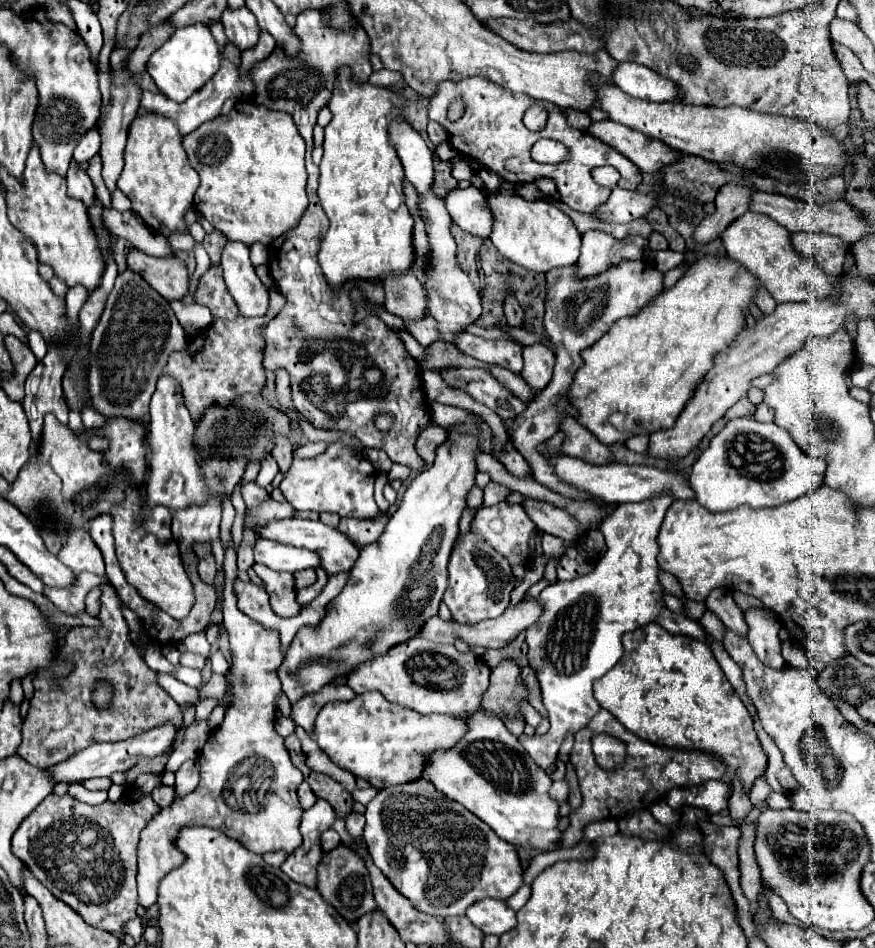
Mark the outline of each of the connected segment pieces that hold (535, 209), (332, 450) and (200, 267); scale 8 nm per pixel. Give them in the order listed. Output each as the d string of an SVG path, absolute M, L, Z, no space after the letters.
M503 182L495 194L489 194L487 204L493 212L493 230L489 238L507 260L543 274L551 268L577 262L581 234L573 226L571 218L557 206L549 202L529 202L523 196L517 196L511 182Z
M341 440L327 444L325 452L315 458L295 458L289 470L289 476L281 482L281 492L287 502L297 510L315 510L315 512L333 512L341 518L379 518L383 512L377 508L373 498L377 472L365 452L355 446L347 446Z
M201 243L195 245L193 252L196 259L196 269L191 276L191 294L197 290L197 282L199 282L201 275L211 267L210 258Z

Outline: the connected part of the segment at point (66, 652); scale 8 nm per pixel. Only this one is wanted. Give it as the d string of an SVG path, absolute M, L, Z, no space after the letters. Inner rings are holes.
M109 582L101 584L99 588L99 618L103 628L75 626L67 632L63 644L57 648L57 656L61 656L61 660L65 660L65 664L69 664L73 670L67 676L57 678L45 668L33 676L35 692L23 722L23 742L17 754L35 766L55 766L89 744L125 740L163 722L173 722L177 730L183 724L183 714L178 704L159 686L157 672L145 664L139 648L129 638L129 626L123 618L117 590ZM101 678L109 680L115 690L111 706L103 712L91 704L93 682Z

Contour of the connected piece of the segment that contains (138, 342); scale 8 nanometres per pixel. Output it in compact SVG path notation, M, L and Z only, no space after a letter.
M125 270L117 276L115 288L109 294L107 306L91 334L89 342L89 392L91 392L91 406L101 412L103 416L123 416L131 420L141 420L149 424L149 400L155 390L155 382L161 376L167 360L173 352L187 348L189 334L179 324L175 312L167 304L167 300L157 294L139 274Z

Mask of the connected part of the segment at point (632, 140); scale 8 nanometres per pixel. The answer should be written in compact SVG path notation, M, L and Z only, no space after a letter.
M611 120L591 122L587 132L623 154L627 160L633 160L639 170L649 174L659 172L663 166L671 164L677 158L677 152L669 150L667 144L649 140L647 136Z

